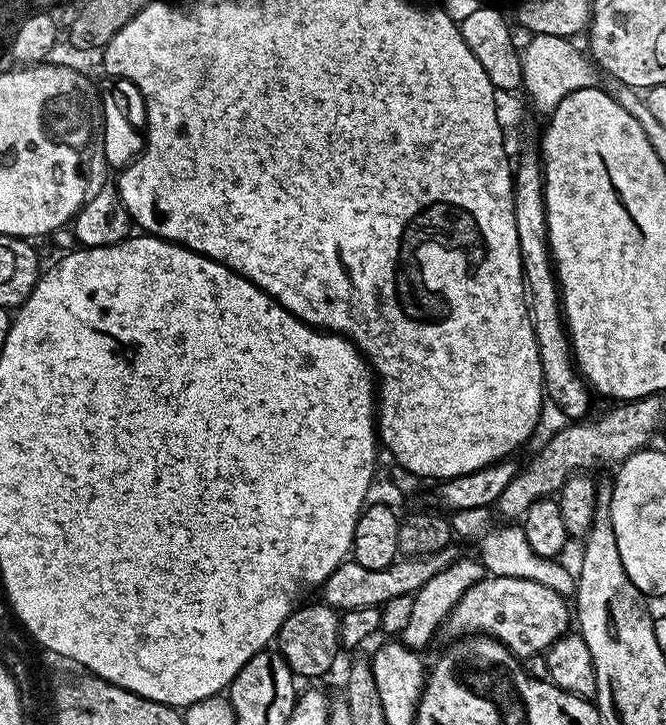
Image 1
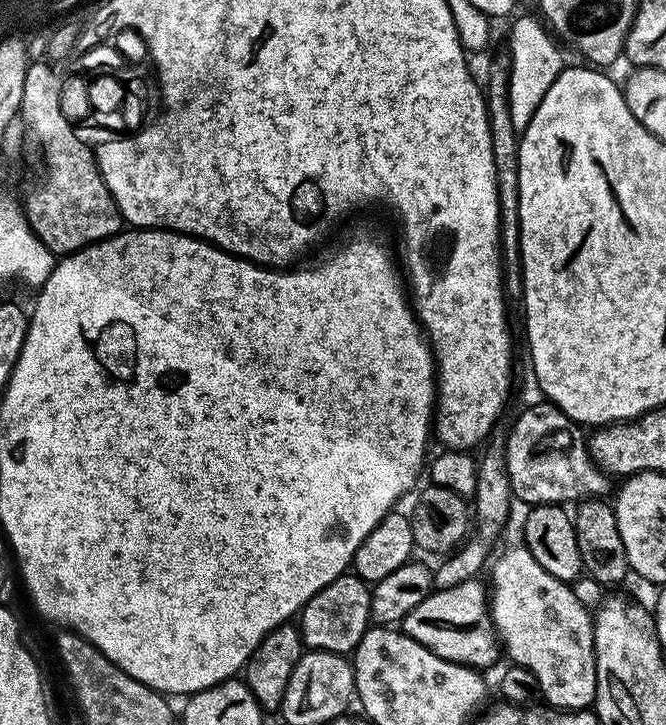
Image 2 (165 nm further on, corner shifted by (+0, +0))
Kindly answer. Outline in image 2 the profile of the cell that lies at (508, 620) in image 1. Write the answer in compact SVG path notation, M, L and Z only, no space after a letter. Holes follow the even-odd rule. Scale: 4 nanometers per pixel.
M471 579L448 590L433 590L422 602L410 610L402 621L402 630L414 642L426 646L438 658L446 658L455 664L465 664L467 668L485 670L502 656L502 645L492 626L490 596L479 584L479 579Z

